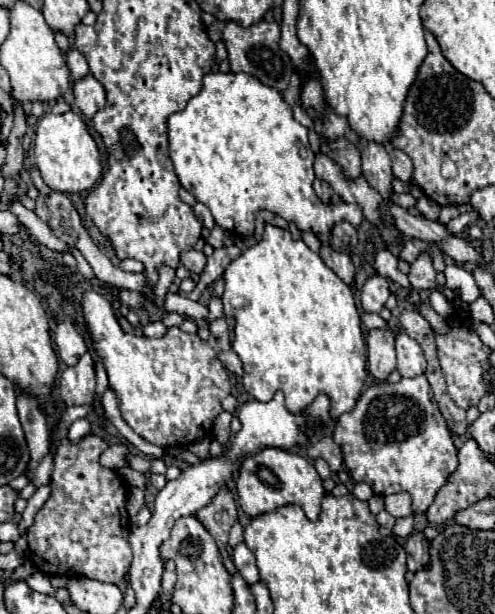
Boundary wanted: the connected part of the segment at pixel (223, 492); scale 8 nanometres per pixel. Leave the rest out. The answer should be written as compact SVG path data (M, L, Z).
M223 486L215 498L197 512L197 518L201 520L201 524L209 530L209 534L213 536L213 540L217 542L217 548L219 548L219 554L221 554L221 560L227 568L227 572L233 576L235 574L235 566L233 566L233 560L229 558L225 546L227 546L227 536L229 536L229 530L231 526L235 524L237 520L237 506L235 506L235 500L233 500L233 494L227 486Z

